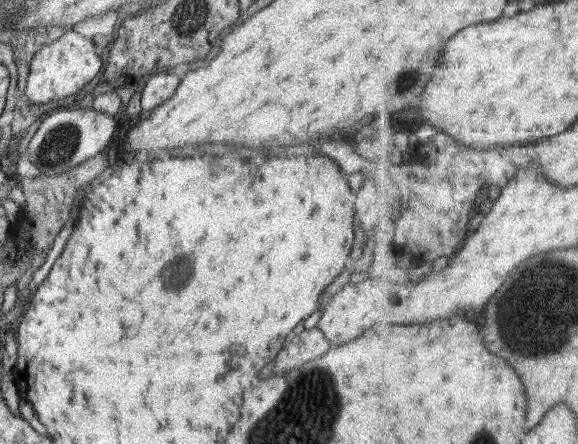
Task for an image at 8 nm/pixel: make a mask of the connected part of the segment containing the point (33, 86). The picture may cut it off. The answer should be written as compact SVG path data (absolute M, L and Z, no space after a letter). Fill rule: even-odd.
M69 30L50 45L43 45L40 50L34 50L28 70L26 96L34 104L46 104L50 100L66 98L72 94L82 96L87 90L88 83L102 70L102 61L100 56L96 55L94 41Z

